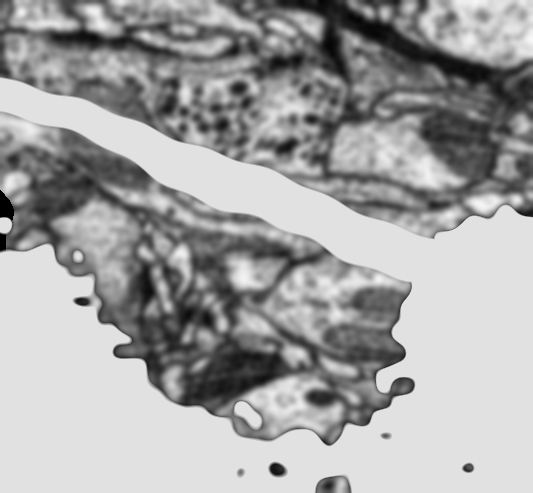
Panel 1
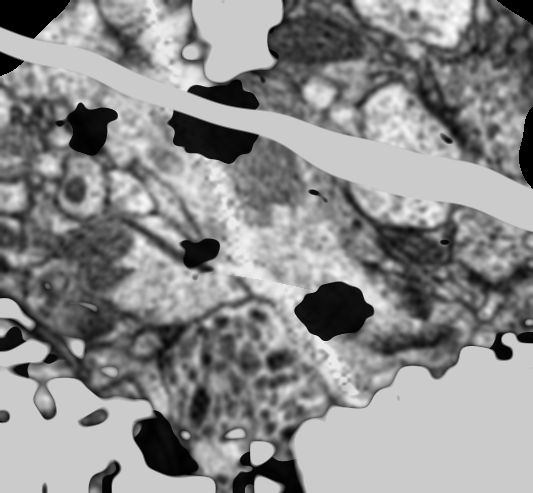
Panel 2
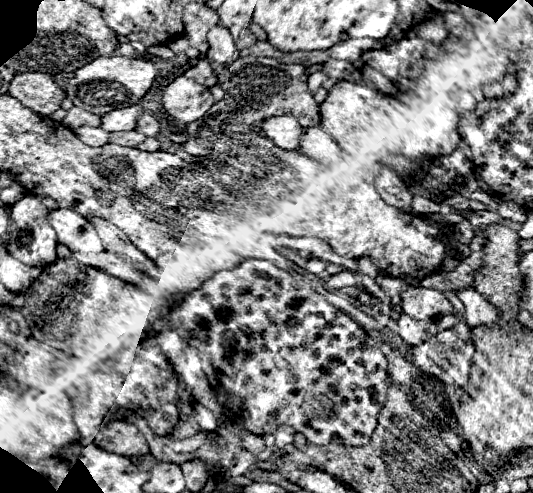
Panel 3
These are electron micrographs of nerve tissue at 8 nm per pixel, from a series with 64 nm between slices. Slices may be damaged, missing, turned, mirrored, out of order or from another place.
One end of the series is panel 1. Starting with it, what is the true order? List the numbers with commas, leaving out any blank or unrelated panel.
1, 3, 2

